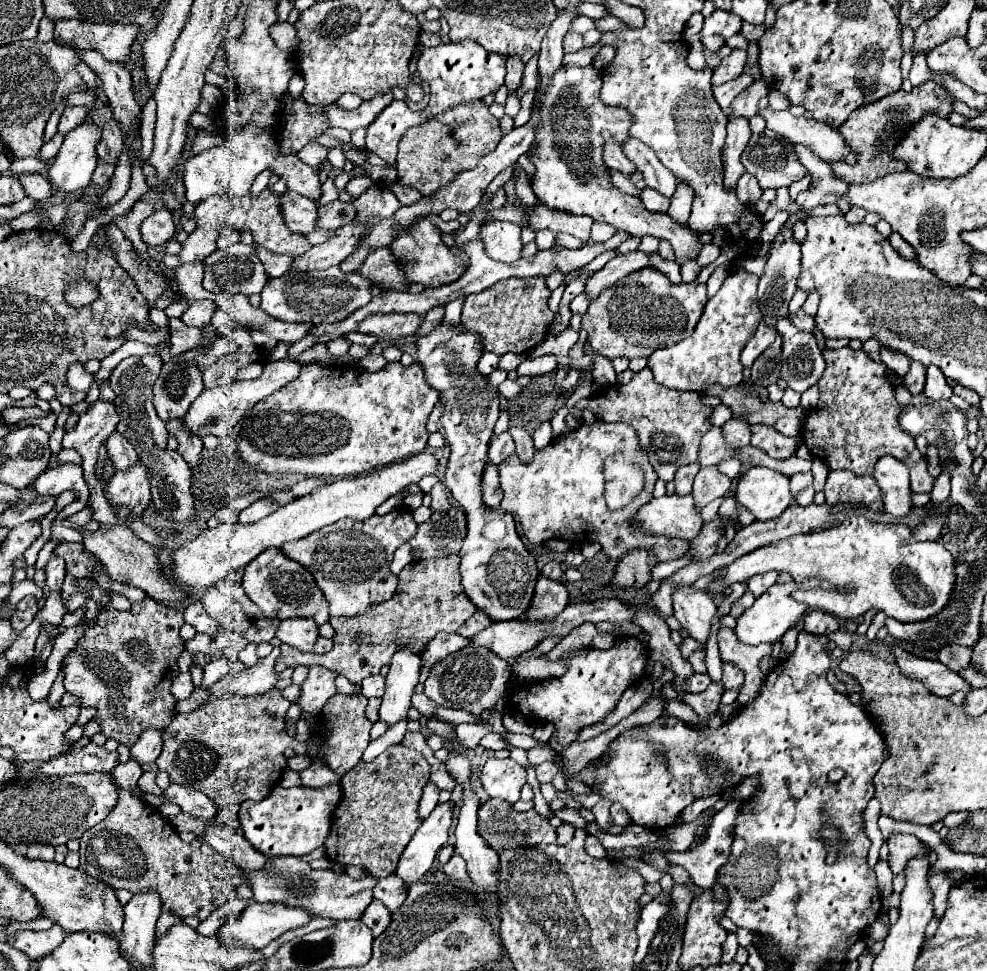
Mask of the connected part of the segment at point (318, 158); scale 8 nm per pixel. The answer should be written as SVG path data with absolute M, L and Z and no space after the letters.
M308 143L296 155L298 155L298 159L302 163L306 163L310 167L320 167L322 161L326 159L326 153L328 153L328 147L322 147L322 145L316 145L316 143Z

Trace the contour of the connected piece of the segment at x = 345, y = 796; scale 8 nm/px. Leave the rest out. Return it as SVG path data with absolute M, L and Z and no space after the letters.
M404 745L388 747L374 761L360 761L344 773L340 779L342 799L332 815L332 829L324 843L328 857L340 865L366 865L376 877L392 875L400 853L420 827L416 809L428 777L428 761Z

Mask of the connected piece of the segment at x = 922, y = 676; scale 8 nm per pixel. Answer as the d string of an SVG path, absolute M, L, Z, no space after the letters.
M890 645L890 651L892 651L902 675L906 675L908 679L920 679L928 687L928 691L932 691L940 697L950 697L952 693L968 687L968 683L958 673L948 669L940 661L916 657L896 645Z

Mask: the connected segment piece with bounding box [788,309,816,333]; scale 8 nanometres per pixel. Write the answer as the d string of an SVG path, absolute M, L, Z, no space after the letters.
M802 309L794 315L794 317L788 317L798 329L802 329L802 331L808 331L808 333L814 333L814 317L810 317L810 315L806 315Z

